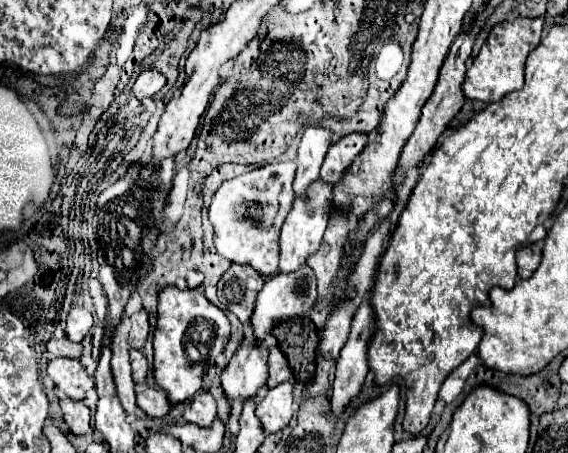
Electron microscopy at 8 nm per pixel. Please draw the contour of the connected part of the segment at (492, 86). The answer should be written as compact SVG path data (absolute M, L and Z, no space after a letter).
M518 17L514 21L504 21L504 23L494 25L492 31L488 33L486 43L476 55L472 67L466 71L466 79L462 83L462 91L466 99L482 101L482 103L496 103L506 93L520 89L524 85L526 57L540 43L542 25L544 25L544 17L536 17L536 19Z

